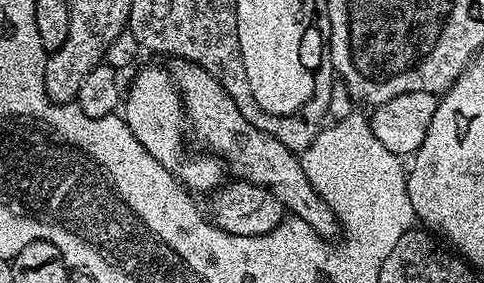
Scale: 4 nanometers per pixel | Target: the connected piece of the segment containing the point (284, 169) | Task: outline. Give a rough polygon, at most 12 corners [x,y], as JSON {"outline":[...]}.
{"outline":[[204,67],[172,69],[189,128],[235,178],[327,239],[338,217],[301,156],[248,123]]}

